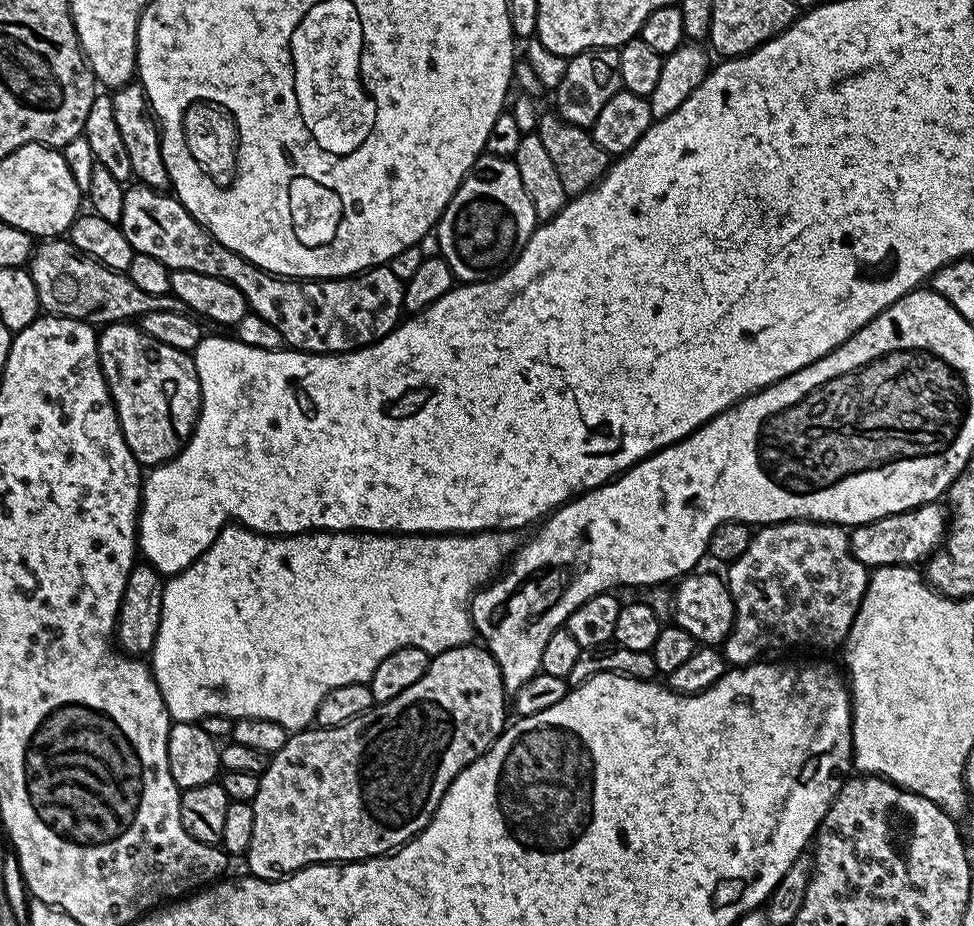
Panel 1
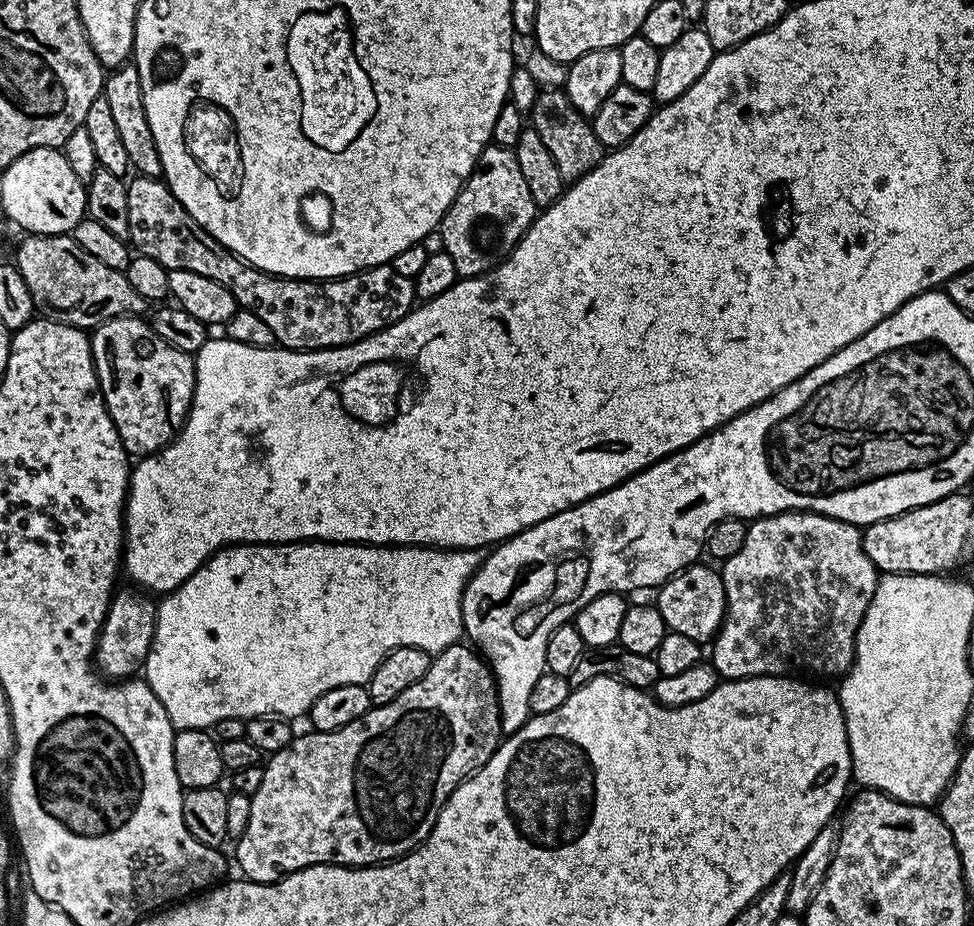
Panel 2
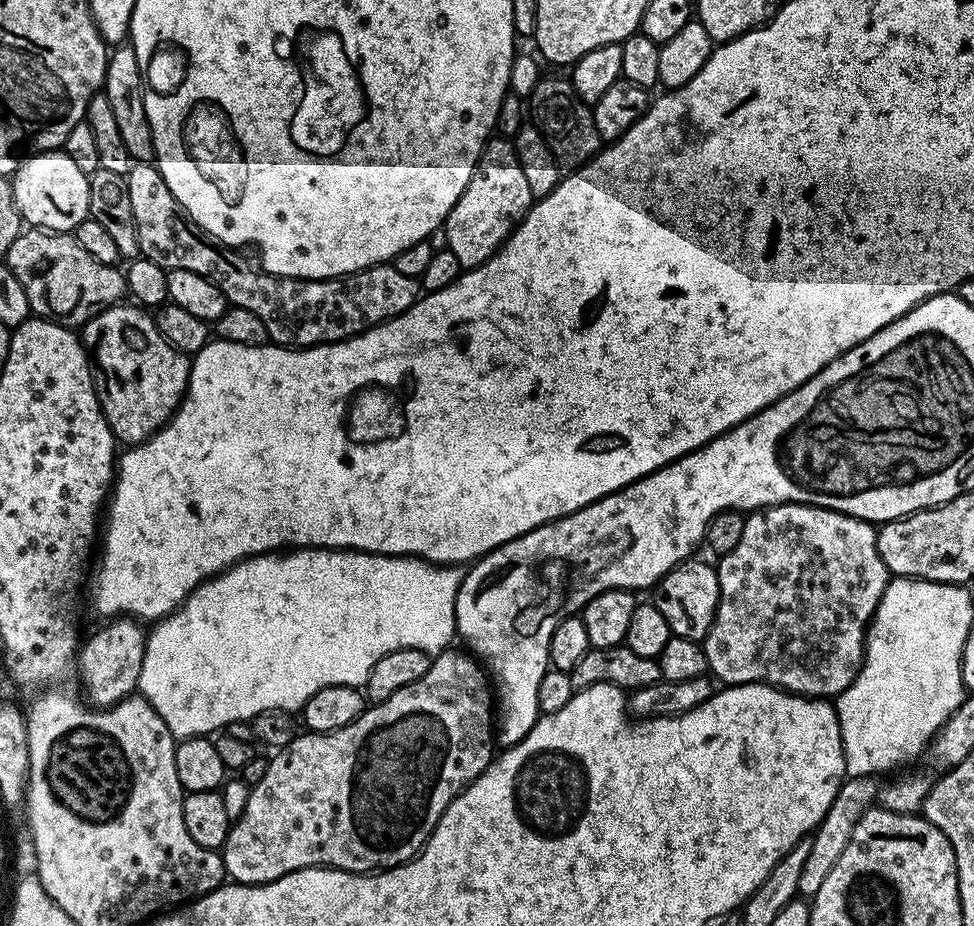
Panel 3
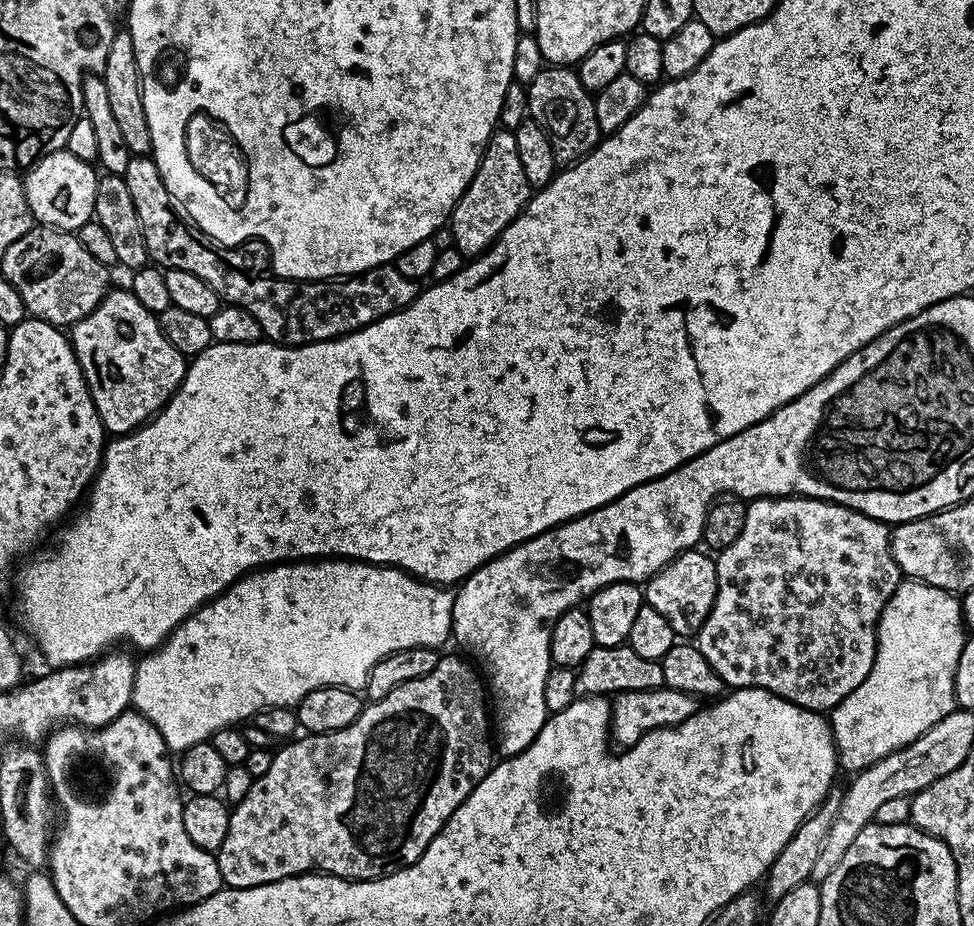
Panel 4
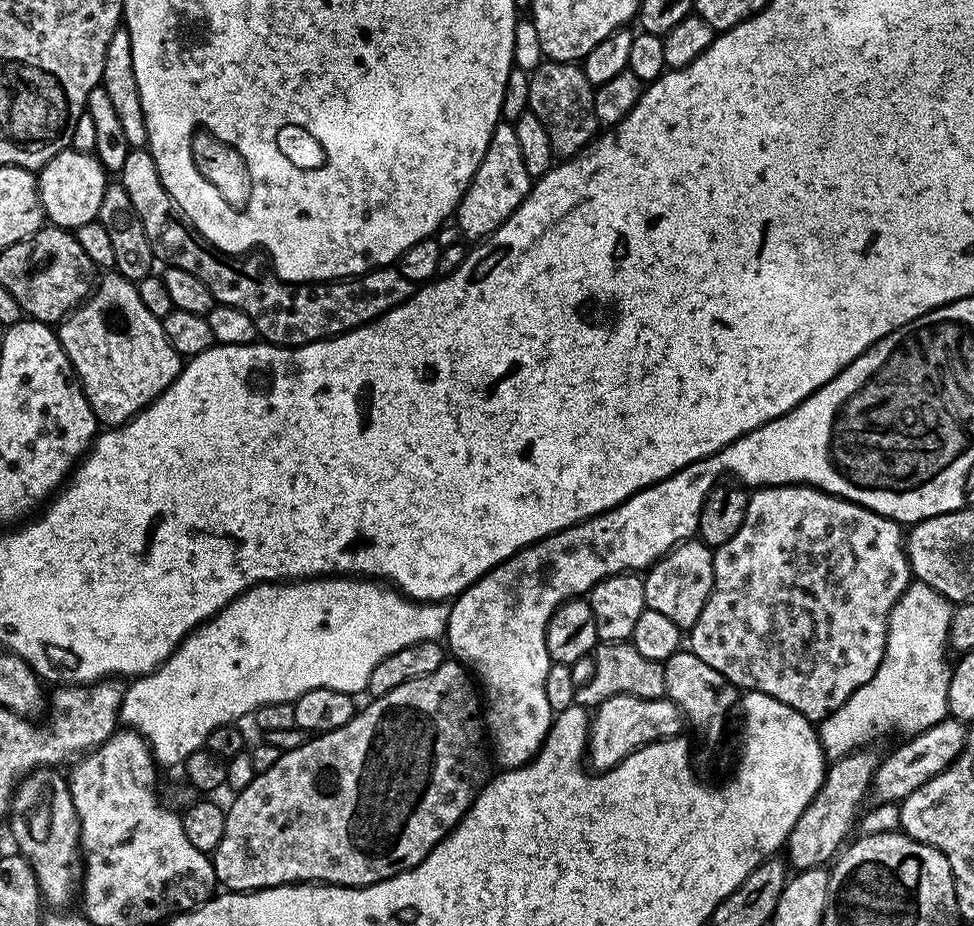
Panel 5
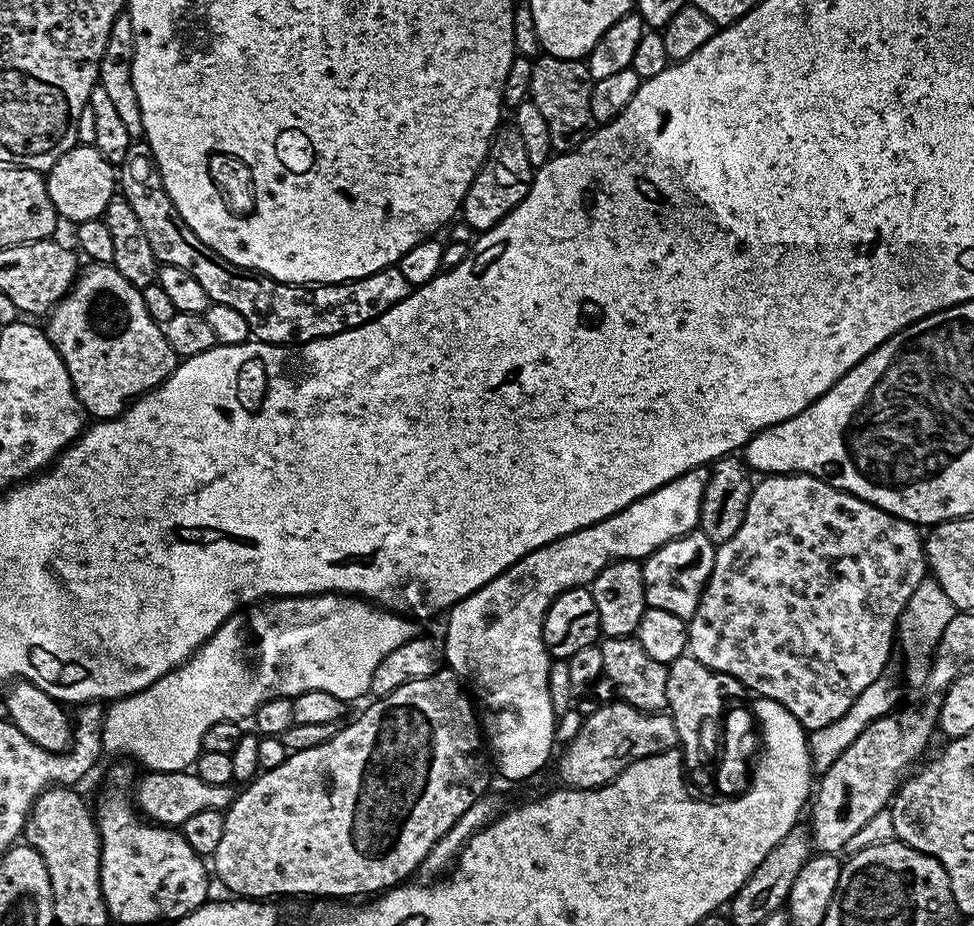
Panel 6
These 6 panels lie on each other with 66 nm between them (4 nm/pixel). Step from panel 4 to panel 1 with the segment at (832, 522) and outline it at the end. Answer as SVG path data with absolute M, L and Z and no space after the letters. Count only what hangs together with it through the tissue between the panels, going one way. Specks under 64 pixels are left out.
M810 520L765 524L753 531L746 554L726 568L728 589L736 607L736 621L722 645L729 665L744 668L763 661L771 657L772 648L836 648L847 641L870 575L869 569L854 558L848 538L841 525Z

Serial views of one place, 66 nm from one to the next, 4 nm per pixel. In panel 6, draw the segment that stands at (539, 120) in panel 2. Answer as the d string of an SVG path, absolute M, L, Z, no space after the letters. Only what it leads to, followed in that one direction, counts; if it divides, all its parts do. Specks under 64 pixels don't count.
M544 54L533 63L530 102L538 106L546 127L550 130L553 153L572 152L593 131L594 121L590 114L593 83L584 60L567 60Z

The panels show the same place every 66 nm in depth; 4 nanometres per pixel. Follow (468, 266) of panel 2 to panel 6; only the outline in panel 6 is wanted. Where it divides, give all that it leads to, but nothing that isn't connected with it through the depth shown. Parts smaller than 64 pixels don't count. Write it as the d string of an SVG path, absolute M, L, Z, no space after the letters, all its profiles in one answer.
M501 126L492 137L492 145L484 159L484 164L476 172L474 182L466 194L462 205L462 220L469 229L477 233L487 232L506 214L510 214L526 198L532 185L534 169L530 158L526 158L526 146L522 134L515 126Z

